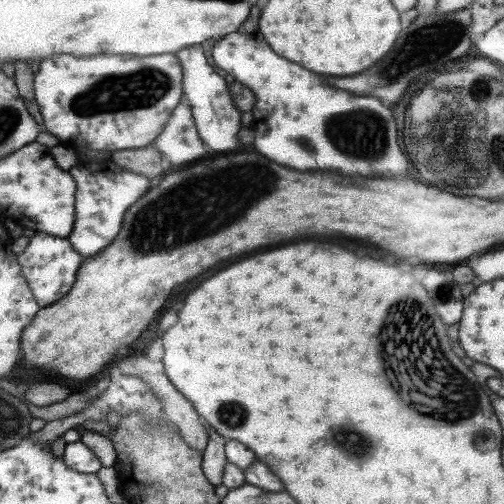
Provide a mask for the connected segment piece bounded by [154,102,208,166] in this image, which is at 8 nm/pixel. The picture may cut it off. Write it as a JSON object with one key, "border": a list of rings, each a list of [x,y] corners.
{"border":[[[180,102],[168,121],[164,132],[154,141],[156,150],[174,166],[198,162],[206,154],[206,143],[200,138],[192,110]]]}

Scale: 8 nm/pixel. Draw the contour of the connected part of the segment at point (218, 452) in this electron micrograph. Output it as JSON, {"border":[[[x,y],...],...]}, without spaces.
{"border":[[[205,423],[204,427],[209,432],[208,445],[203,452],[204,475],[215,486],[222,485],[222,474],[228,461],[225,453],[227,439],[217,434],[214,428]]]}

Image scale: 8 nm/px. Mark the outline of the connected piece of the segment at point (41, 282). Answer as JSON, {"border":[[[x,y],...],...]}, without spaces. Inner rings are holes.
{"border":[[[36,232],[30,237],[28,246],[19,255],[23,274],[27,277],[40,308],[55,305],[56,300],[67,297],[71,292],[72,284],[75,284],[78,278],[84,260],[86,258],[72,246],[71,242],[68,242],[67,238],[58,238],[42,232]]]}

